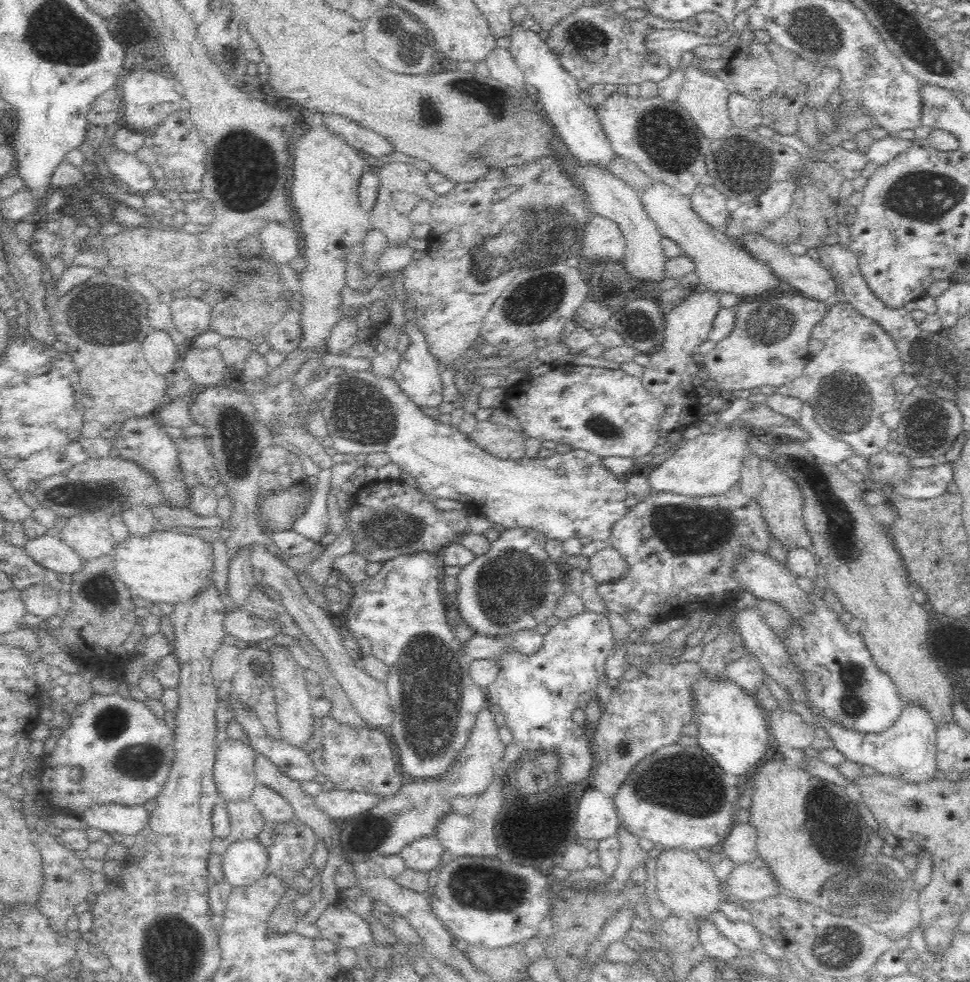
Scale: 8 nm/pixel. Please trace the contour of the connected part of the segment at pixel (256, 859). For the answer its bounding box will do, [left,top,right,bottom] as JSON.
[222,839,270,887]

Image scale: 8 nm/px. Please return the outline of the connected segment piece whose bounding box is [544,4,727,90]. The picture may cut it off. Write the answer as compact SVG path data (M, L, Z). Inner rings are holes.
M607 4L602 6L582 6L574 14L562 20L544 36L546 44L561 62L562 68L577 81L580 90L589 90L595 84L628 86L652 81L658 85L671 73L667 62L659 54L646 47L646 38L654 30L690 31L702 37L720 36L726 31L724 18L718 12L700 12L687 22L673 23L656 18L651 13L637 21L627 21Z

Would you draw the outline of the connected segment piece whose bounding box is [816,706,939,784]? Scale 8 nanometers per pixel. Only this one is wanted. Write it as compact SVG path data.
M919 706L902 707L896 722L878 735L862 735L854 730L844 730L823 718L816 720L832 737L830 747L844 761L853 761L856 766L868 766L876 773L905 783L927 784L938 779L936 730L929 714Z

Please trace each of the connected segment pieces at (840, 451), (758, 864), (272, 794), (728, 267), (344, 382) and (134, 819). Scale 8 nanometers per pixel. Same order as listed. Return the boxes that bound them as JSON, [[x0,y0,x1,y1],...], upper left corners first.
[[801,401,851,466],[727,856,776,905],[251,784,297,825],[639,179,778,297],[324,368,629,543],[83,805,151,840]]

